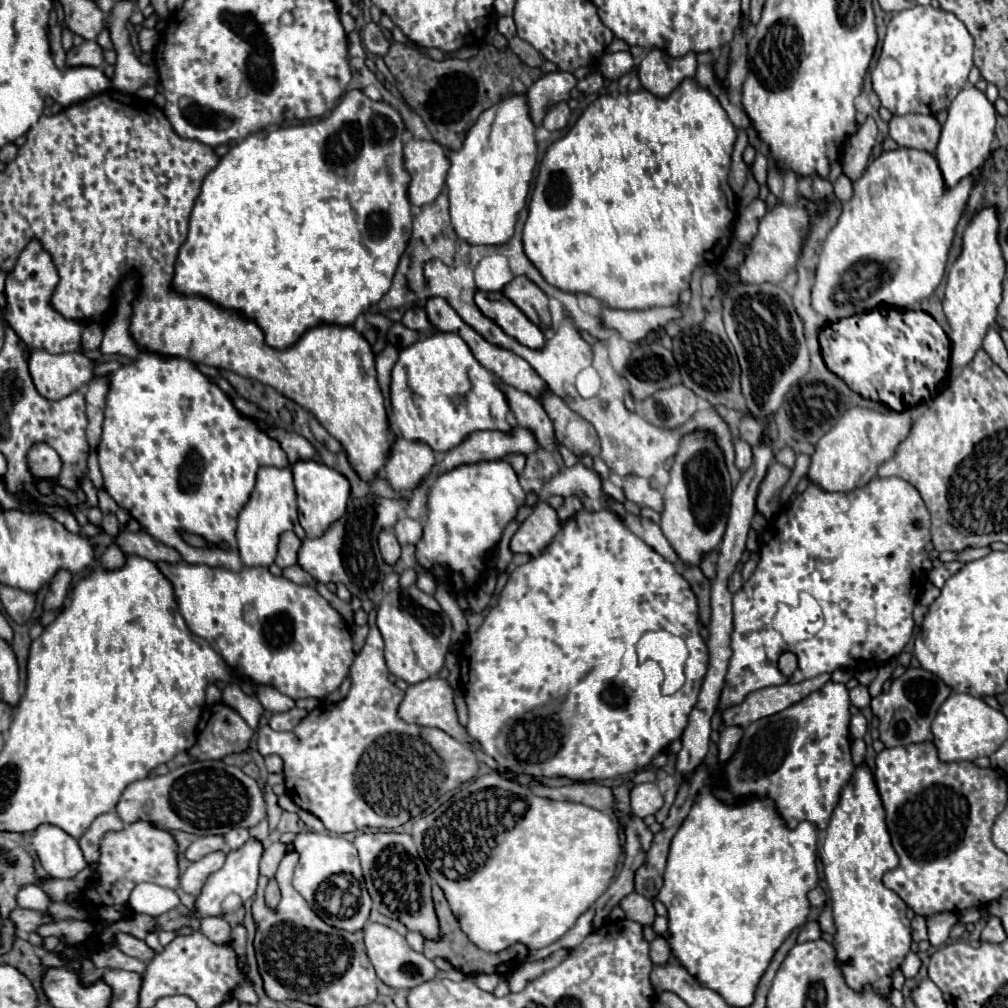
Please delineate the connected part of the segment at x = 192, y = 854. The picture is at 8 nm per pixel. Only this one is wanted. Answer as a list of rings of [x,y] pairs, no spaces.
[[[214,834],[212,836],[204,836],[204,838],[198,838],[196,842],[190,844],[190,848],[186,850],[186,858],[192,860],[192,862],[196,862],[196,860],[204,858],[210,852],[224,850],[224,846],[226,846],[224,836],[214,836]]]

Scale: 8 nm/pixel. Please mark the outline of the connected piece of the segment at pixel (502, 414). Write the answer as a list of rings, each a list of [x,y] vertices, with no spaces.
[[[432,332],[426,338],[420,338],[412,346],[404,348],[398,356],[398,362],[392,368],[392,382],[390,382],[390,394],[392,394],[392,414],[390,422],[394,422],[402,436],[406,440],[424,442],[434,452],[448,452],[454,446],[458,446],[468,434],[476,430],[500,430],[500,432],[512,432],[512,426],[508,422],[510,406],[496,384],[496,378],[490,370],[484,370],[480,362],[476,362],[474,354],[468,350],[468,344],[458,334],[448,332]]]

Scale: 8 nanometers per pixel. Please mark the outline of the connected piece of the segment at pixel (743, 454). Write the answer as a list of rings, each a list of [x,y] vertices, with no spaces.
[[[738,438],[736,440],[736,466],[744,472],[744,470],[748,470],[750,464],[752,464],[752,448],[748,442]]]

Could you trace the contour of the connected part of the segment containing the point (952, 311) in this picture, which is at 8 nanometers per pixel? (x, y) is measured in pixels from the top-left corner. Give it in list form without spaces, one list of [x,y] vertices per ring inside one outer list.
[[[996,206],[982,208],[962,236],[962,252],[950,268],[946,294],[942,300],[944,314],[952,328],[952,366],[968,364],[976,350],[982,346],[984,334],[990,324],[996,320],[996,308],[1002,302],[1002,280],[1006,270],[1006,260],[1002,256],[1002,248],[998,244],[998,226],[1000,226],[1000,212]]]

